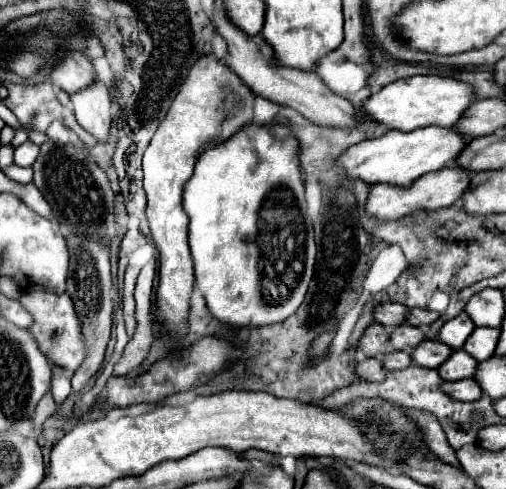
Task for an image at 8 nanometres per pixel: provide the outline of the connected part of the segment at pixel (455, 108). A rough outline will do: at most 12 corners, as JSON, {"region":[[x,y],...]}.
{"region":[[415,75],[363,103],[375,121],[411,131],[453,127],[475,103],[465,81]]}

